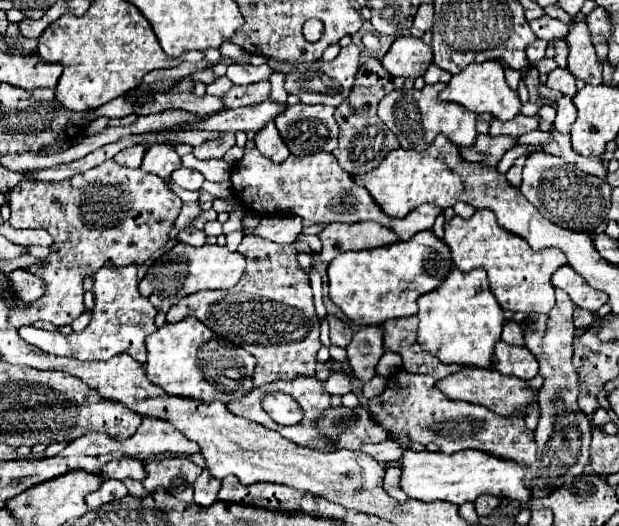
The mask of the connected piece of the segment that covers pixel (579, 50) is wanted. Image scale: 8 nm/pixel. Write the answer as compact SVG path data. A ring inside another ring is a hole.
M574 18L570 24L570 32L566 36L568 44L568 70L584 80L586 84L600 84L602 82L602 64L598 60L596 48L592 46L592 34L588 24L580 18Z

